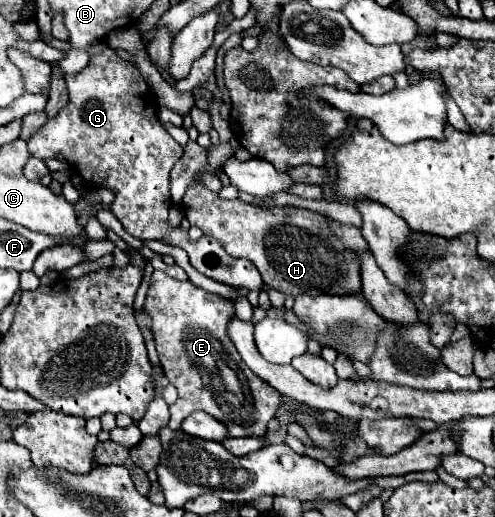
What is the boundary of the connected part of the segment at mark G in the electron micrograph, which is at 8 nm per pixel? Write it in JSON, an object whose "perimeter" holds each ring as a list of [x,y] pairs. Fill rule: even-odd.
{"perimeter":[[[106,47],[100,55],[94,55],[90,63],[76,75],[66,77],[70,101],[60,113],[46,121],[30,139],[28,139],[28,151],[32,157],[38,159],[64,159],[72,169],[78,171],[78,175],[84,179],[90,187],[106,187],[114,191],[114,201],[110,205],[110,211],[118,217],[118,221],[124,225],[124,229],[138,237],[138,239],[166,239],[170,245],[186,249],[190,263],[194,269],[204,273],[206,277],[212,277],[214,281],[226,283],[230,287],[246,287],[246,289],[260,289],[262,277],[258,269],[248,259],[234,259],[228,253],[224,253],[222,245],[212,239],[204,237],[204,241],[190,241],[188,233],[182,229],[172,229],[168,225],[168,209],[172,205],[170,199],[170,171],[174,163],[182,157],[182,147],[172,139],[172,135],[156,121],[156,99],[150,95],[150,87],[142,79],[140,71],[134,63],[124,61],[116,55],[112,47]]]}

